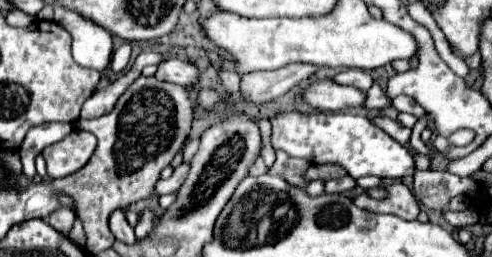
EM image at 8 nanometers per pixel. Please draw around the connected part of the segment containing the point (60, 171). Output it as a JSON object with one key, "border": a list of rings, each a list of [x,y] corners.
{"border":[[[75,128],[67,138],[43,150],[43,158],[47,162],[47,174],[51,178],[63,178],[77,172],[91,158],[95,146],[97,138],[91,132]]]}

